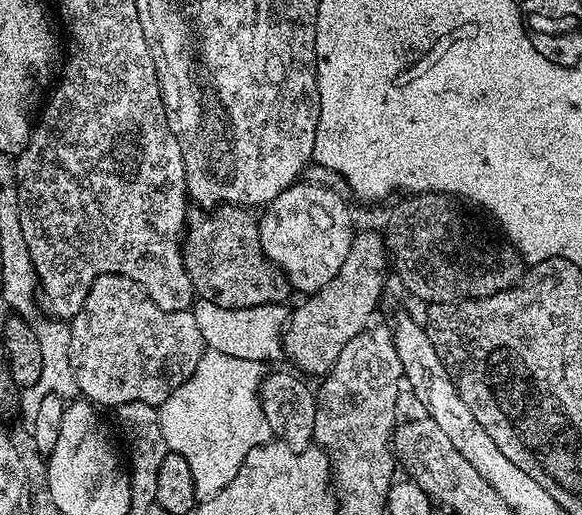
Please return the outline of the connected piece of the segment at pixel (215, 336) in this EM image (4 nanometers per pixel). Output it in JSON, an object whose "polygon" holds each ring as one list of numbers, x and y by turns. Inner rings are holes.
{"polygon":[[207,299,194,301,191,311,206,347,213,352,230,355,233,358,259,361,271,364,284,355,282,338,287,323,287,308,284,303,267,303,263,306,229,308,219,307]]}

